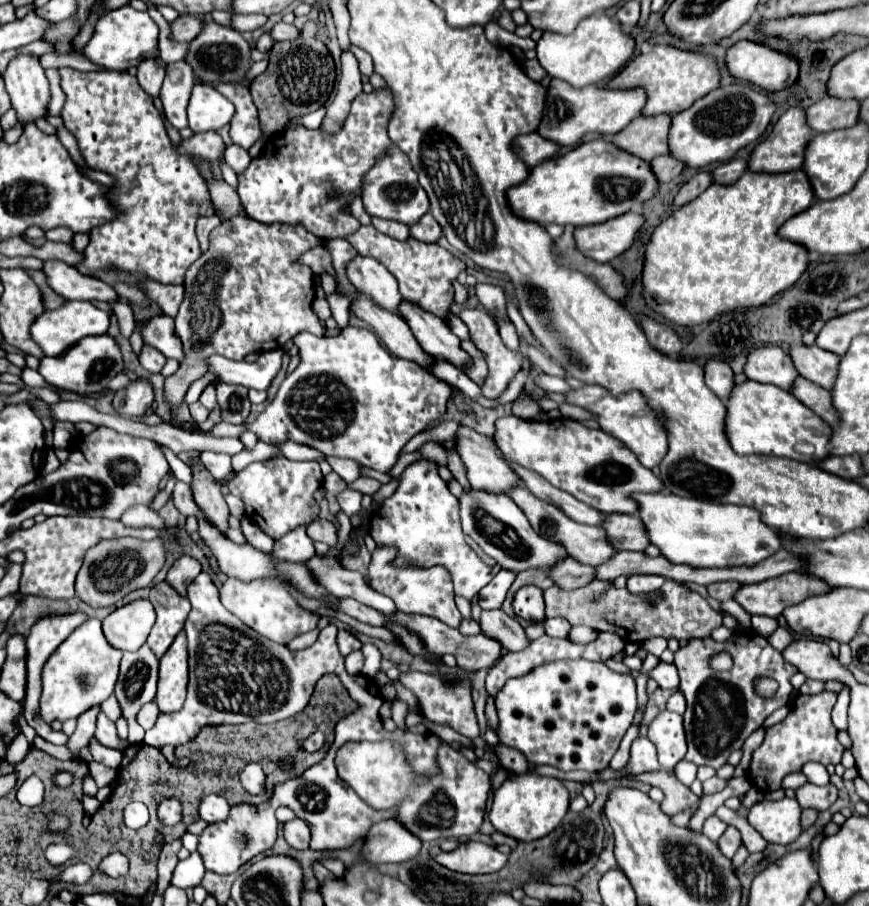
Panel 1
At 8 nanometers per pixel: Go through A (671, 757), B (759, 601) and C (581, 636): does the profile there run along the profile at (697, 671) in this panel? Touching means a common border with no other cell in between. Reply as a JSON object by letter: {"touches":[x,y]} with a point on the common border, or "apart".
{"A":{"touches":[685,736]},"B":"apart","C":"apart"}

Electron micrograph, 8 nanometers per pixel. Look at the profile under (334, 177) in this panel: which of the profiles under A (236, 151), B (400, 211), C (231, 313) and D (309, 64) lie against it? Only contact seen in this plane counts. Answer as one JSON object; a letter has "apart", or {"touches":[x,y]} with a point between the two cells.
{"A":{"touches":[247,167]},"B":{"touches":[372,166]},"C":{"touches":[286,223]},"D":{"touches":[275,135]}}

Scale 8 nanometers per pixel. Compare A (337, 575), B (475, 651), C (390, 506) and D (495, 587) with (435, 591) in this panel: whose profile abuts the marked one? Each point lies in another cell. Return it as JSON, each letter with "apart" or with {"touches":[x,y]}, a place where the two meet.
{"A":{"touches":[384,595]},"B":{"touches":[429,616]},"C":{"touches":[420,566]},"D":"apart"}

